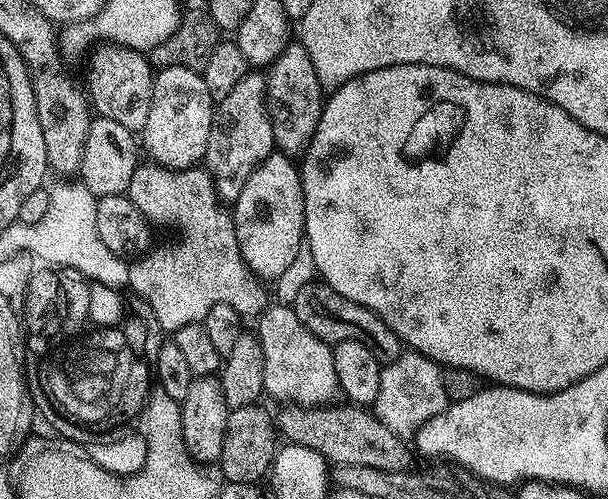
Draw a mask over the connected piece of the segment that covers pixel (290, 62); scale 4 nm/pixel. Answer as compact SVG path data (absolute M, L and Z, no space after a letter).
M291 42L269 65L265 77L266 109L272 122L274 147L279 152L301 154L310 145L324 103L324 89L320 78L316 78L316 66L312 66L312 58L308 58L308 50L304 50L301 42Z

